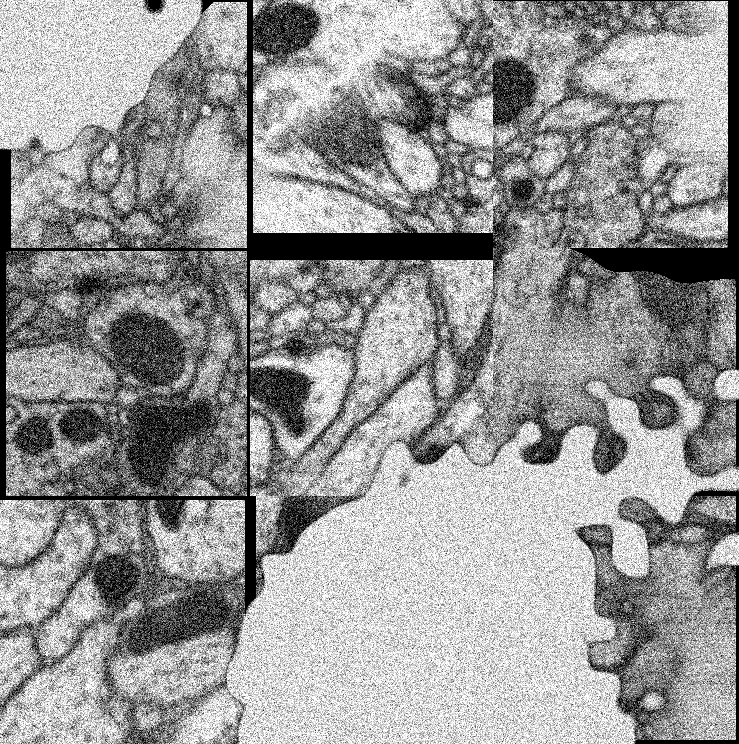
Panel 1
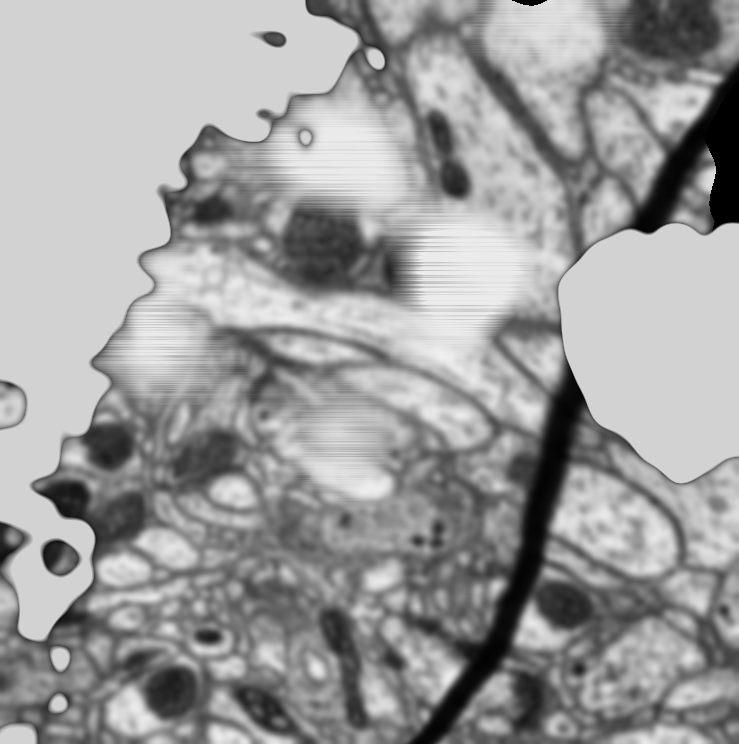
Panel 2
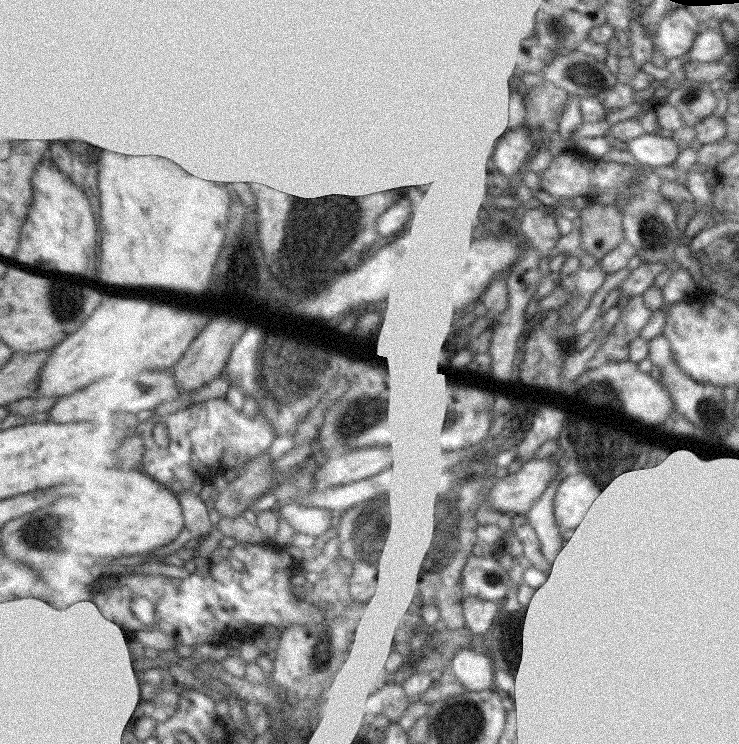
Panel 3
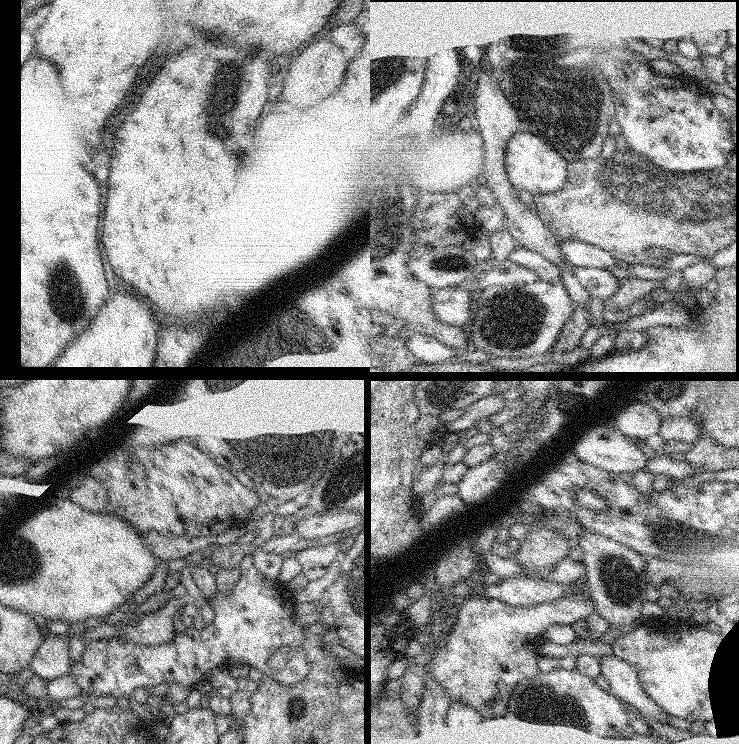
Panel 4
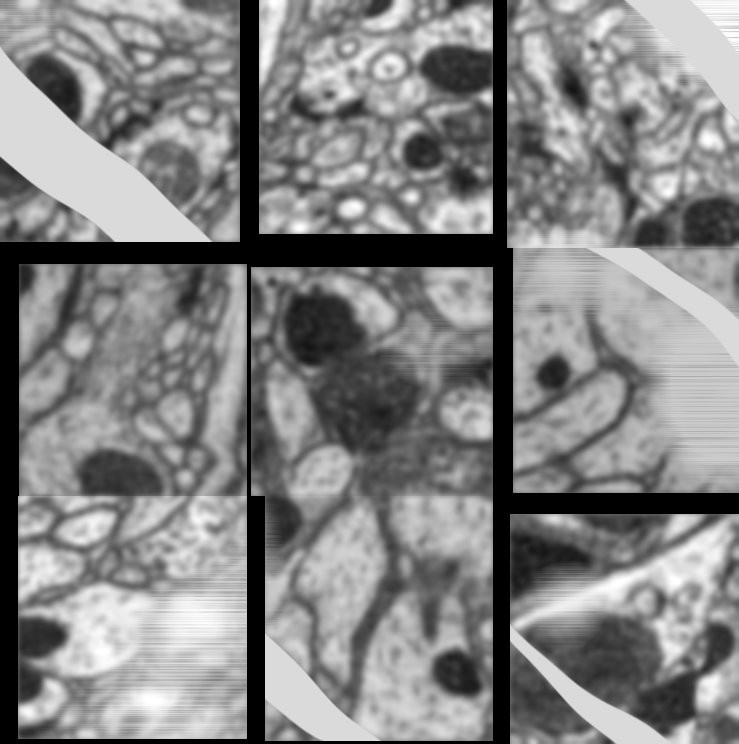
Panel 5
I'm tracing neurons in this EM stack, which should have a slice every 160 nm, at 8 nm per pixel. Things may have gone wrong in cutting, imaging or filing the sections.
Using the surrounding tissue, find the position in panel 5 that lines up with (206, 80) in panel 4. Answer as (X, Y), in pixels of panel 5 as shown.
(424, 582)

